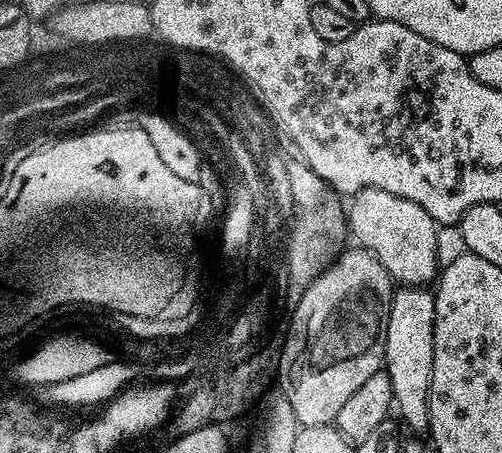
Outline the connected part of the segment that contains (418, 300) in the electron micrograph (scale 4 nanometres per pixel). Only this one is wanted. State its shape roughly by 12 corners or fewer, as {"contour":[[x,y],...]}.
{"contour":[[394,289],[384,373],[400,421],[429,429],[434,291]]}

